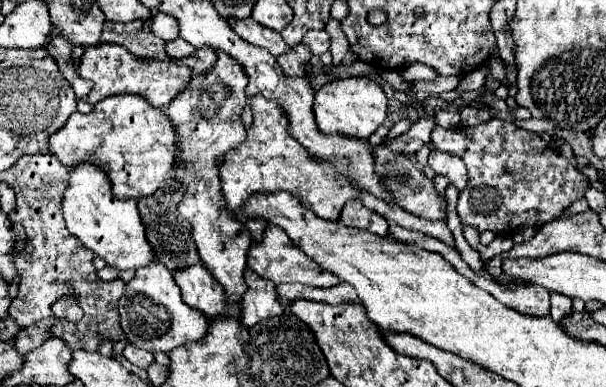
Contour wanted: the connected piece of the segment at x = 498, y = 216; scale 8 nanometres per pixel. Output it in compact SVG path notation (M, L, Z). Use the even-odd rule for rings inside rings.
M493 117L485 123L479 123L475 127L457 127L457 129L433 129L431 143L445 153L457 155L465 161L469 171L467 187L459 193L457 201L457 215L463 225L469 225L473 229L481 231L493 231L493 233L511 233L513 229L525 225L525 227L541 227L553 219L557 219L565 207L569 207L577 197L585 193L587 179L583 173L579 173L567 157L559 155L539 133L525 131L509 121L503 121L499 117Z

